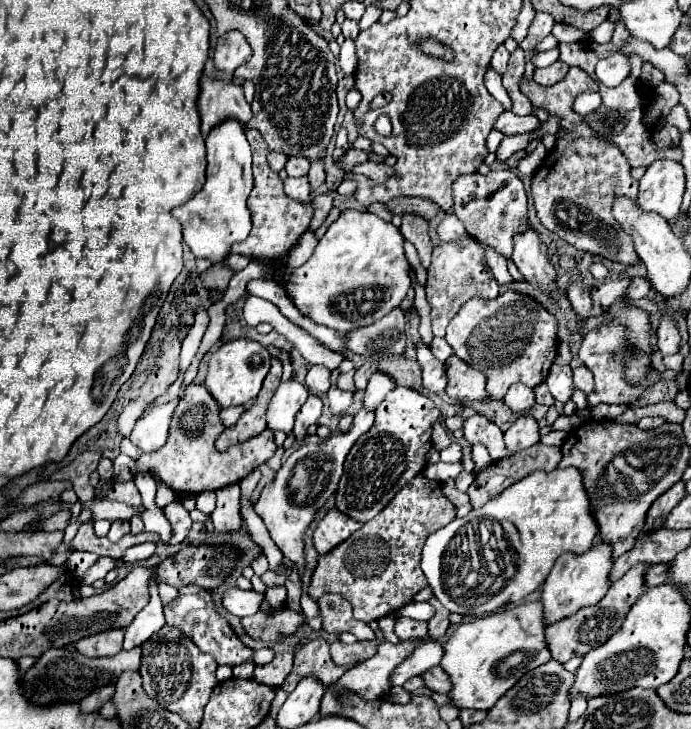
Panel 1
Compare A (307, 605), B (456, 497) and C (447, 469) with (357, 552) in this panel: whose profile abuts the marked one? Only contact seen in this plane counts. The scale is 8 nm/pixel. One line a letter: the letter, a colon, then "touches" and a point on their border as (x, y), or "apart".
A: touches (310, 597)
B: touches (446, 496)
C: touches (431, 479)

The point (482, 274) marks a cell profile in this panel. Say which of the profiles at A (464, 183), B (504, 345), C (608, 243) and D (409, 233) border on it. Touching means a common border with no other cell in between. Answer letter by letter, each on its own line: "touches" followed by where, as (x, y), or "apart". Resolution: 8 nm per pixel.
A: touches (477, 240)
B: touches (463, 304)
C: apart
D: touches (431, 258)

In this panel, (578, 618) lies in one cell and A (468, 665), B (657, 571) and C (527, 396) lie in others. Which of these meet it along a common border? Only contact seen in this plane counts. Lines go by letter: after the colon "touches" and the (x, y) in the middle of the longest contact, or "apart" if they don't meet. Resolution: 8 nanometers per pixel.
A: touches (547, 641)
B: touches (644, 576)
C: apart

